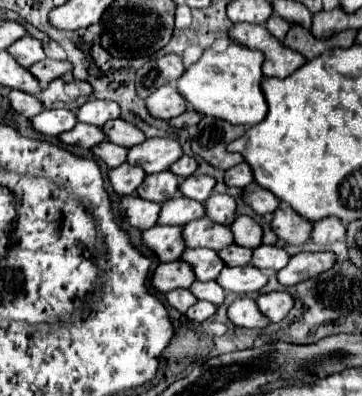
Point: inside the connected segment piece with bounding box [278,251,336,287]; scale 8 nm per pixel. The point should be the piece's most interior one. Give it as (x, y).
(303, 266)

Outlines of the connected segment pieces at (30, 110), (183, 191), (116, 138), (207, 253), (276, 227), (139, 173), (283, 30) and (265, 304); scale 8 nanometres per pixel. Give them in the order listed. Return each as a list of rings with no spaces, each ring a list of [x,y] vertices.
[[[10,91],[8,99],[10,99],[10,107],[18,115],[24,115],[26,119],[32,119],[34,115],[38,115],[42,111],[42,103],[34,95],[28,95],[28,93],[22,93],[22,91]]]
[[[194,173],[194,175],[186,177],[184,181],[180,181],[178,191],[180,191],[180,195],[184,195],[184,197],[188,197],[188,199],[194,199],[194,201],[204,203],[204,201],[212,195],[214,185],[216,185],[214,177]]]
[[[122,119],[108,121],[106,125],[102,125],[102,131],[106,133],[106,139],[110,139],[116,145],[128,147],[128,149],[134,147],[134,145],[138,145],[138,143],[142,143],[146,139],[144,133],[138,127],[134,127],[128,121],[122,121]]]
[[[184,249],[180,261],[186,261],[198,281],[212,281],[222,271],[224,263],[218,259],[218,253],[212,249]]]
[[[280,205],[274,211],[274,219],[270,221],[270,227],[276,233],[276,237],[288,245],[306,243],[312,231],[312,223],[300,217],[298,213],[294,213],[294,209],[290,209],[288,205]]]
[[[128,163],[108,171],[108,181],[110,181],[114,193],[118,193],[118,195],[134,195],[138,185],[144,181],[144,177],[146,177],[144,169],[132,167]]]
[[[272,15],[268,21],[266,21],[266,29],[276,37],[276,39],[284,39],[286,37],[286,33],[288,33],[288,29],[290,29],[290,23],[288,21],[284,21],[282,17],[278,17],[278,15]]]
[[[272,291],[264,293],[256,299],[258,309],[264,317],[270,319],[270,323],[280,323],[288,311],[294,307],[294,299],[286,291]]]

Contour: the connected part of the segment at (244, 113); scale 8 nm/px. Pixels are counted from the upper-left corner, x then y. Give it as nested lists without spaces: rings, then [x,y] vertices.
[[[230,43],[228,49],[222,53],[206,49],[204,55],[194,65],[190,65],[178,79],[176,89],[182,93],[190,109],[200,115],[216,117],[232,125],[256,125],[268,113],[268,105],[260,89],[260,81],[264,79],[262,59],[264,55],[260,51],[236,43]]]

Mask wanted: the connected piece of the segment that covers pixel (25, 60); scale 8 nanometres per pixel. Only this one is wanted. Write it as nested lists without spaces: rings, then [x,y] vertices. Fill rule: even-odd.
[[[30,35],[18,39],[14,45],[10,45],[10,55],[22,65],[22,67],[30,67],[38,61],[42,61],[46,55],[44,55],[44,49],[42,49],[42,43]]]

